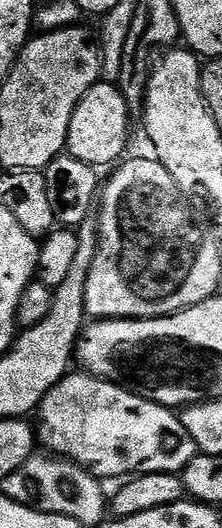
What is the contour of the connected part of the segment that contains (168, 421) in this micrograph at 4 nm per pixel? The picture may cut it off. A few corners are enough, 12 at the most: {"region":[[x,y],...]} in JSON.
{"region":[[86,371],[39,403],[37,440],[92,476],[182,473],[172,409]]}

